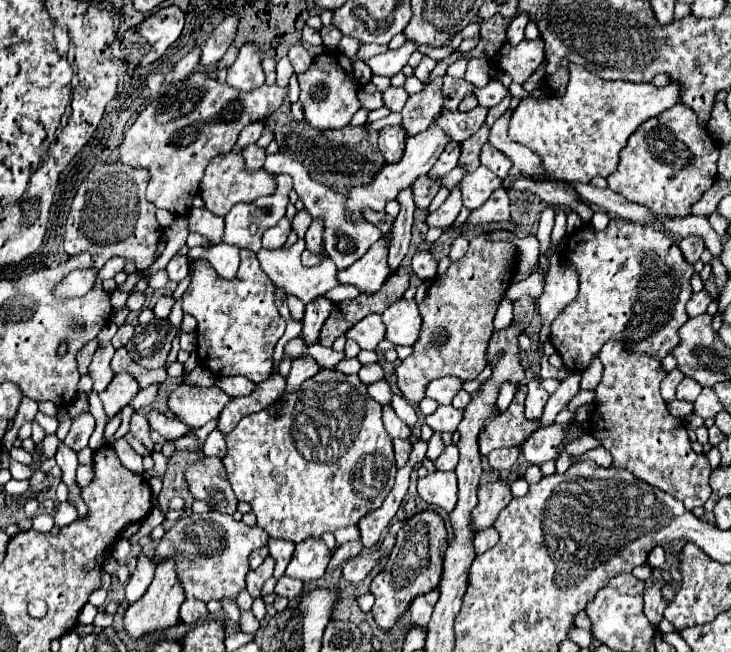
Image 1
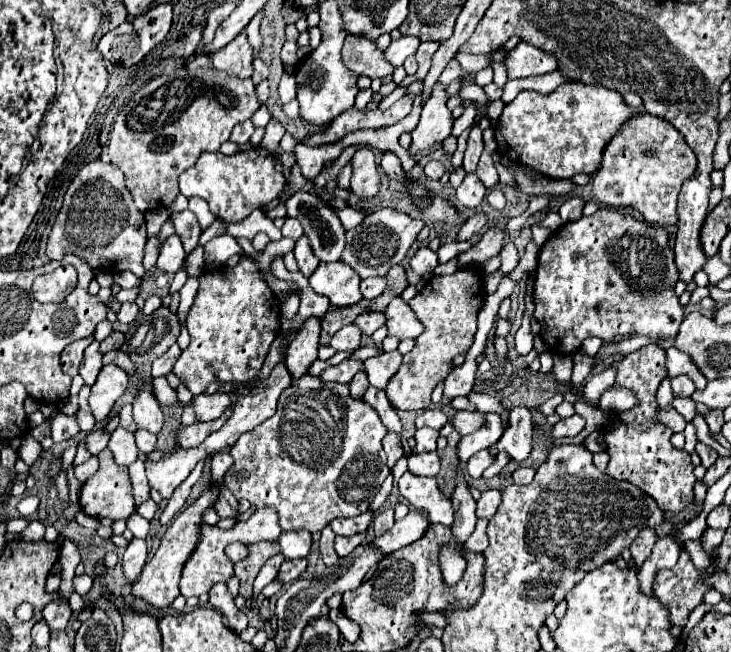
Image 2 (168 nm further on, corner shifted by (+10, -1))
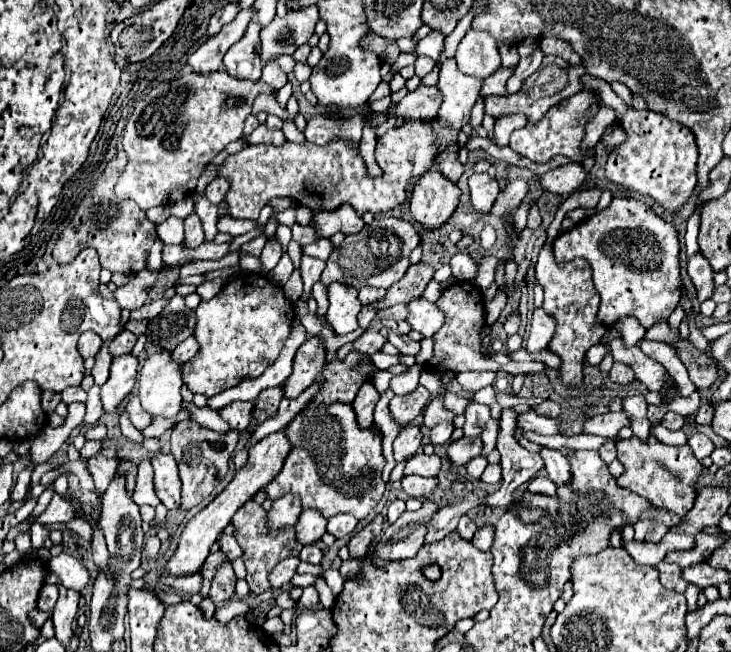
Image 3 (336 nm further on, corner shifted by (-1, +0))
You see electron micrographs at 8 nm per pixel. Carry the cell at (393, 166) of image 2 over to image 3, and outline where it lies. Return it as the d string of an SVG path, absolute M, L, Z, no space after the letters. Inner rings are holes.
M440 171L422 175L410 197L412 217L428 231L440 229L456 211L460 189Z

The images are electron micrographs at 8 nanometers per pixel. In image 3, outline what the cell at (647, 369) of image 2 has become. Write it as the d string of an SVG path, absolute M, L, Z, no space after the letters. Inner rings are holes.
M650 435L648 441L640 441L638 437L620 439L616 443L616 449L618 449L616 459L624 465L624 473L616 479L616 483L620 487L624 487L632 493L638 493L640 497L648 499L654 507L672 511L678 517L684 517L692 509L692 503L696 497L694 483L702 471L702 465L694 457L694 453L688 445L670 447L670 445L656 441Z

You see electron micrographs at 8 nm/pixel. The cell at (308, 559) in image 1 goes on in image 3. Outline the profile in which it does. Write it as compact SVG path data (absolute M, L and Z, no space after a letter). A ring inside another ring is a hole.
M306 509L306 511L302 511L302 515L294 527L296 527L296 537L300 537L300 543L312 545L326 533L326 519L320 511Z

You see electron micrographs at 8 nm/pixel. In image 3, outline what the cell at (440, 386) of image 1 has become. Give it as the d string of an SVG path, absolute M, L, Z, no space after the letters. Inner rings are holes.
M466 371L466 373L456 375L456 379L460 381L460 385L462 385L466 391L474 393L474 391L478 391L478 389L482 389L482 387L492 385L492 383L494 383L494 379L496 379L496 373L490 373L490 371L484 371L484 373Z

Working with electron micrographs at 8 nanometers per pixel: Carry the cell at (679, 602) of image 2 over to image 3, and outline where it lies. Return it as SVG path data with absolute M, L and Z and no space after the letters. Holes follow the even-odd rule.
M658 563L656 565L658 573L660 573L660 583L666 587L666 589L672 589L672 591L680 591L684 593L688 583L684 583L684 579L680 579L680 567L676 563Z

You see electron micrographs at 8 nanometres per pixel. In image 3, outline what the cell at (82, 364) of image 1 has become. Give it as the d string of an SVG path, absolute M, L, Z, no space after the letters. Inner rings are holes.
M86 331L86 333L82 333L82 335L80 335L78 351L80 351L80 355L82 355L84 359L94 357L94 355L100 351L100 347L102 347L102 339L100 339L96 333Z

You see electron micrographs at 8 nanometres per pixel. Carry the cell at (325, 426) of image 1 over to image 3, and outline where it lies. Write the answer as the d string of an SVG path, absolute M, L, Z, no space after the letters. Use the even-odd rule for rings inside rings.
M310 405L286 425L286 431L294 449L282 471L264 489L270 499L296 493L302 499L302 509L318 509L324 517L350 513L356 519L364 519L378 505L384 493L384 481L380 479L384 467L382 435L356 427L352 405Z

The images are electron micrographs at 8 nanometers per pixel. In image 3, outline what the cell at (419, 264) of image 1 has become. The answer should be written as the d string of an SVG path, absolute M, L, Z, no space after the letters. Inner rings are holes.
M462 251L458 255L454 255L450 259L450 267L452 267L452 275L458 281L474 281L476 277L476 261L468 255L468 251Z

